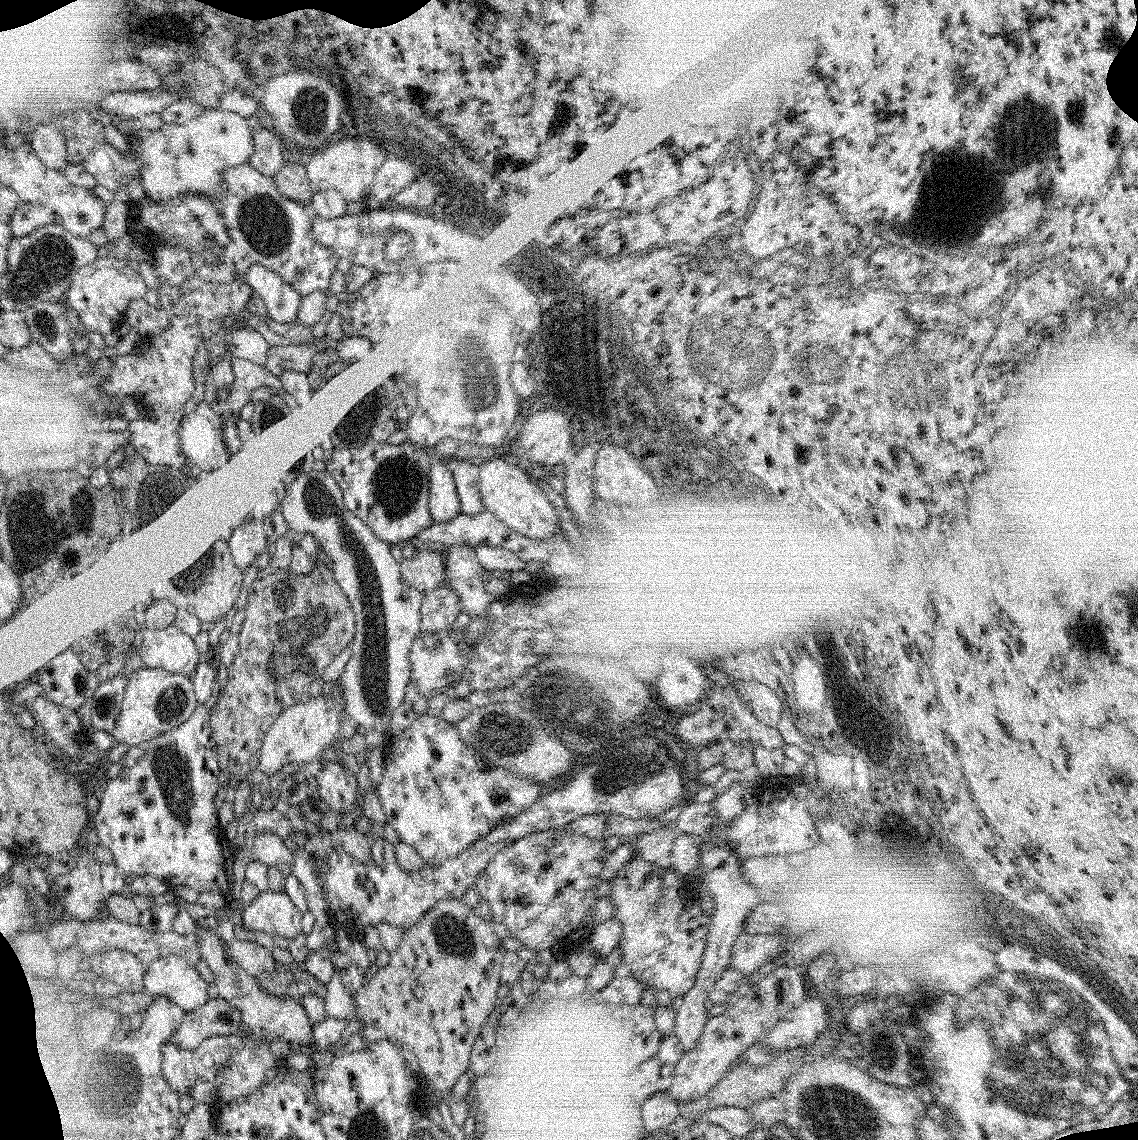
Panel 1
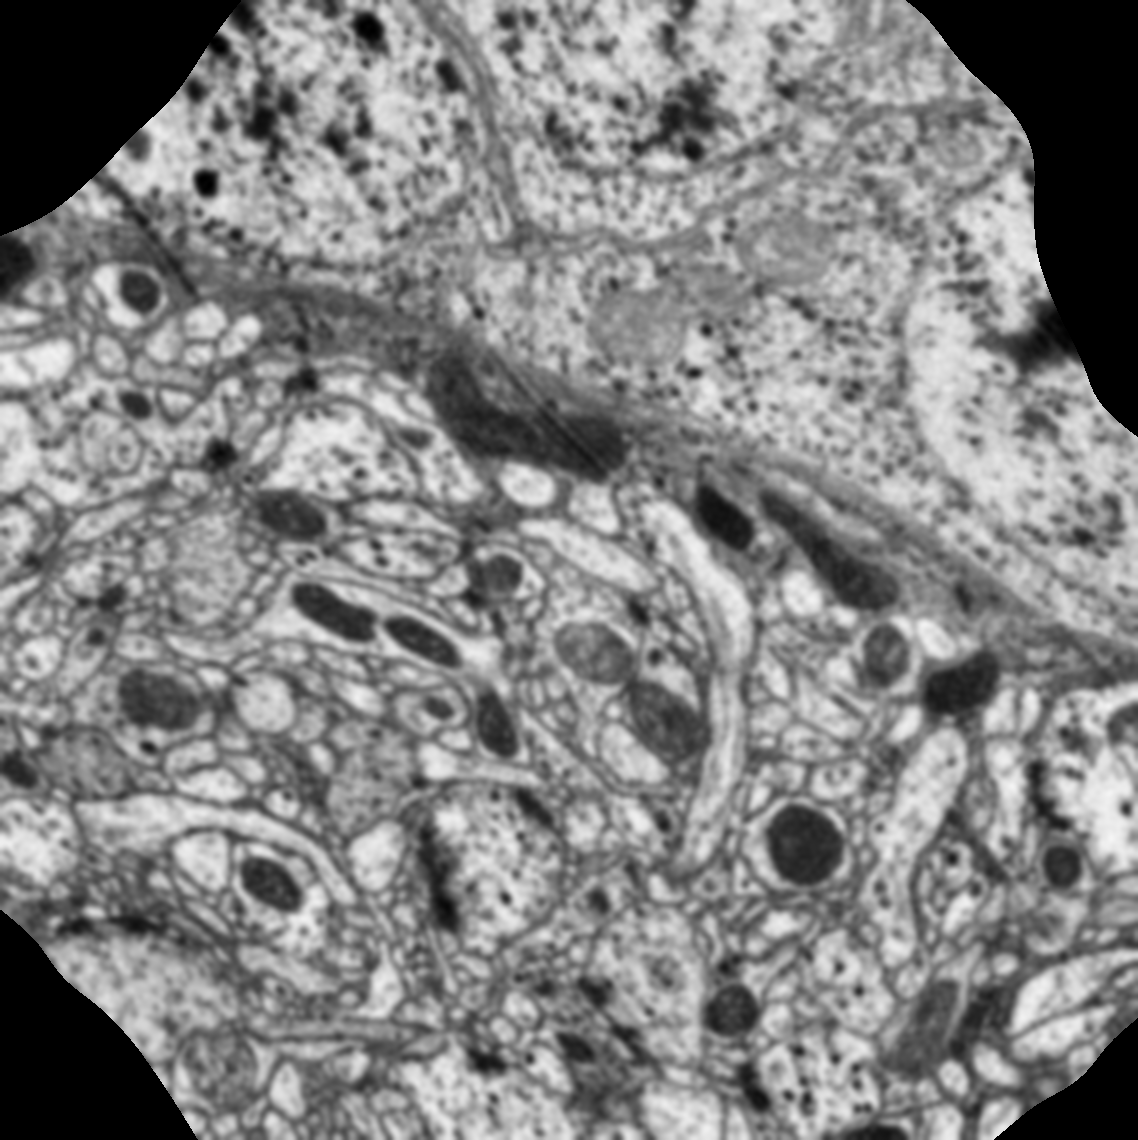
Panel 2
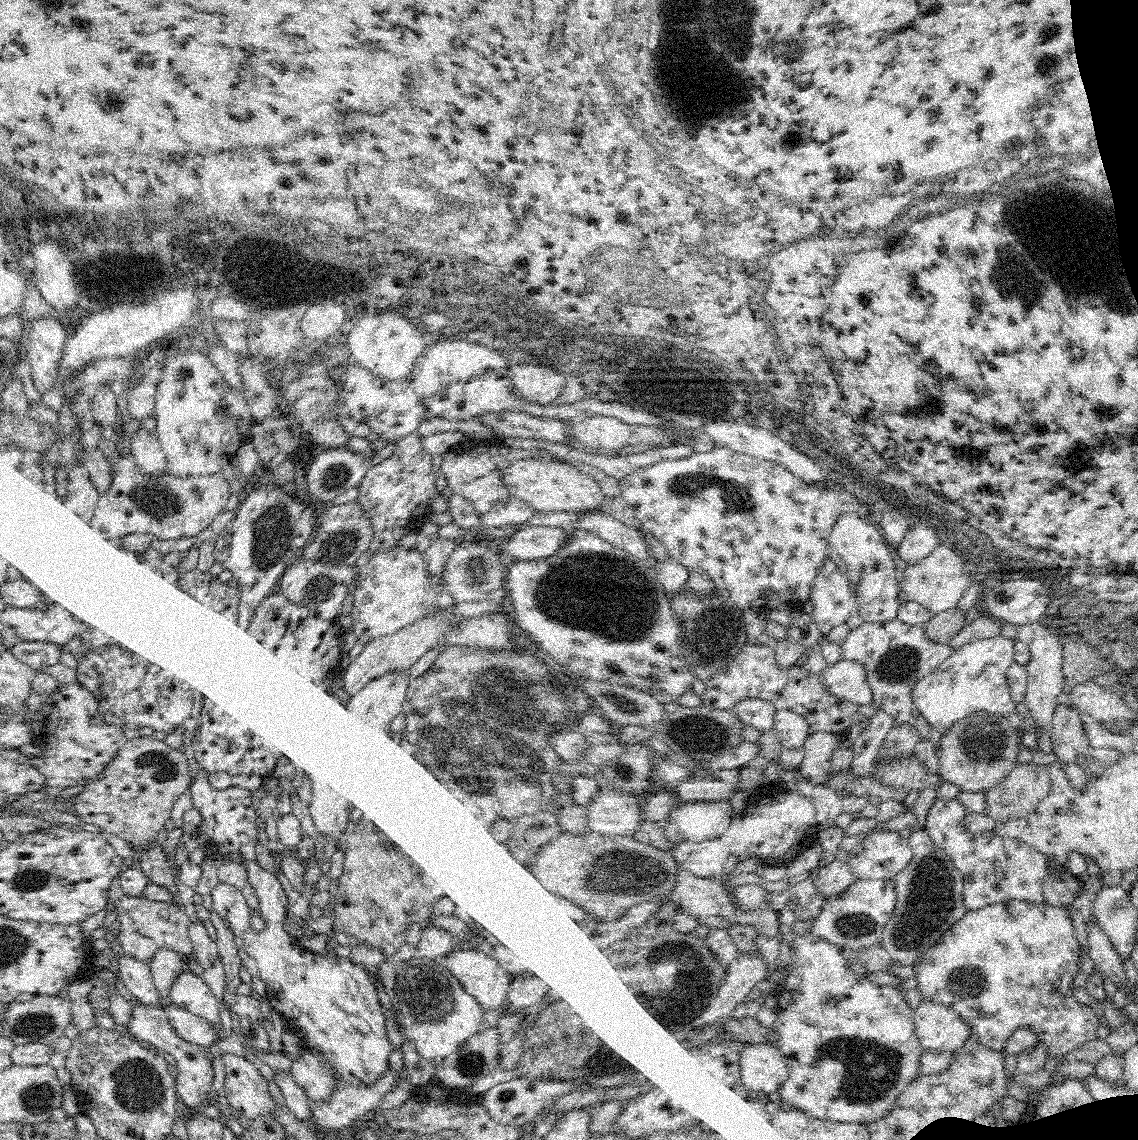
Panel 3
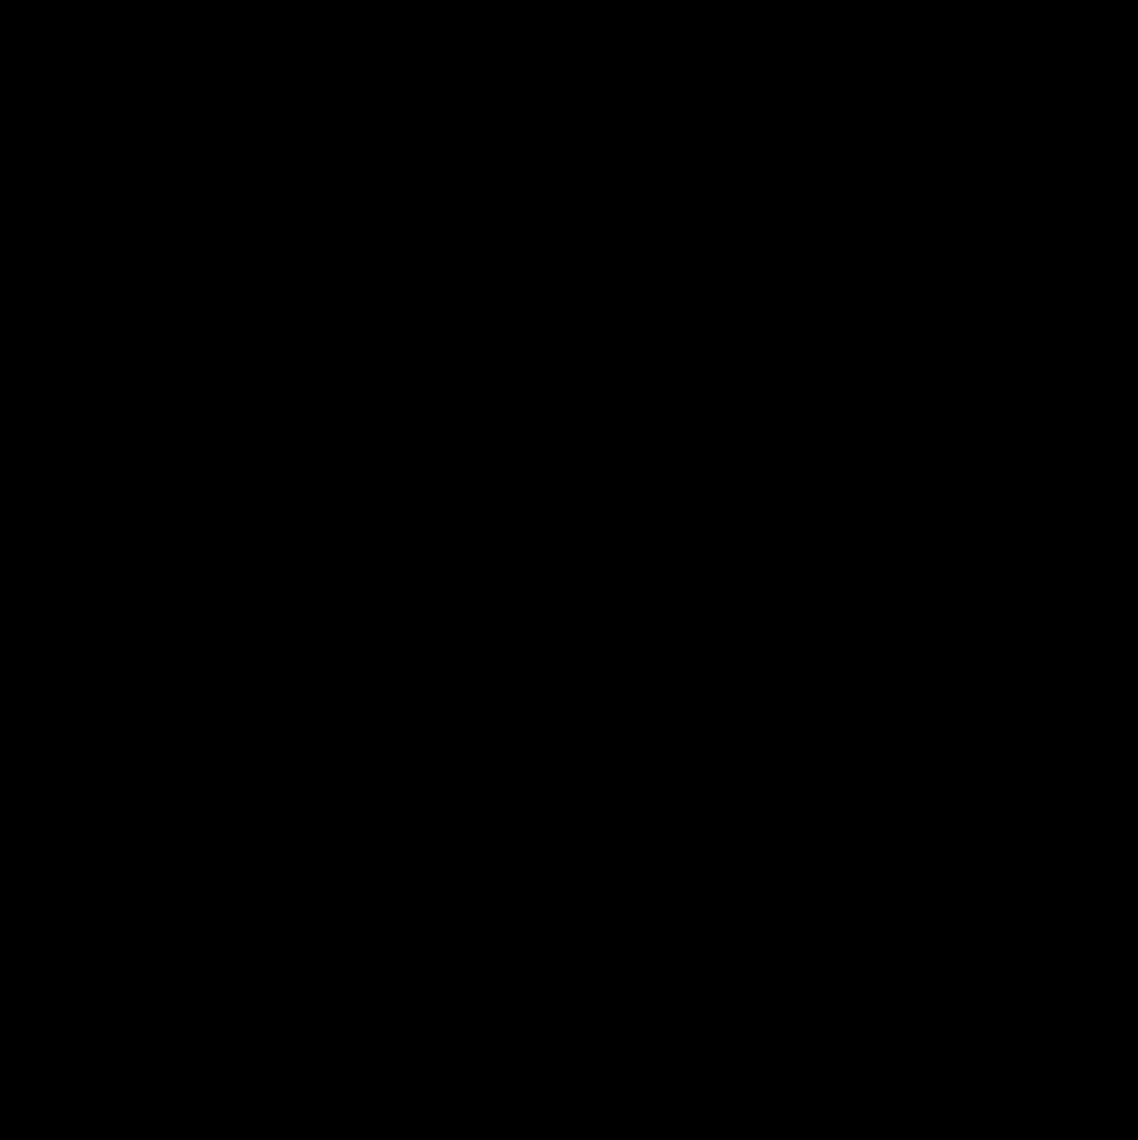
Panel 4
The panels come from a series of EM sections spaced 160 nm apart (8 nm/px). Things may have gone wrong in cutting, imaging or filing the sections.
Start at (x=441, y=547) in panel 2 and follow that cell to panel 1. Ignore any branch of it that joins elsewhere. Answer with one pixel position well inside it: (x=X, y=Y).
(x=391, y=489)

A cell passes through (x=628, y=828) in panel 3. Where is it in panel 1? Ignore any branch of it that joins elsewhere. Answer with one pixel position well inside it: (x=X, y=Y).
(x=244, y=543)

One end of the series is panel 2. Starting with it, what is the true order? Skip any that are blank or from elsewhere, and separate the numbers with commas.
2, 1, 3

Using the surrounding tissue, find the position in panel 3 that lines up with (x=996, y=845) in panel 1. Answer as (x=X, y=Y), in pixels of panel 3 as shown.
(x=75, y=149)

